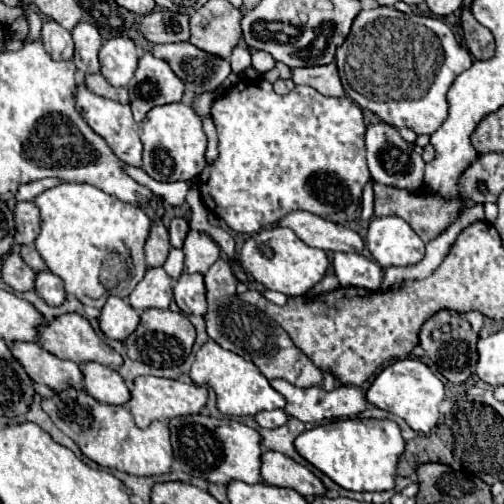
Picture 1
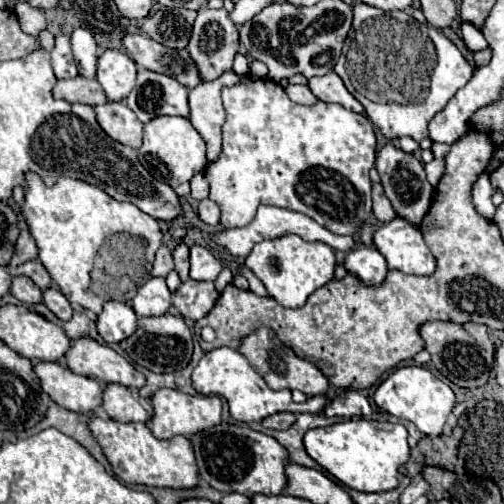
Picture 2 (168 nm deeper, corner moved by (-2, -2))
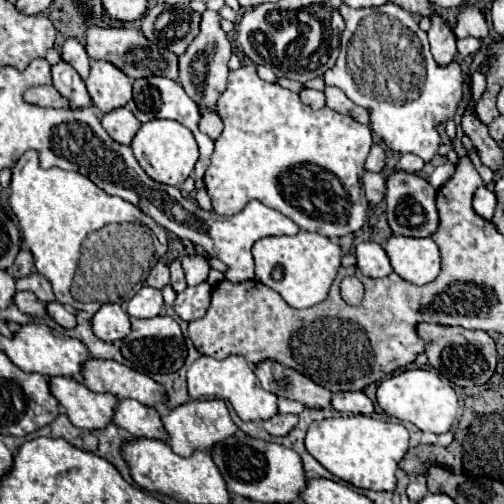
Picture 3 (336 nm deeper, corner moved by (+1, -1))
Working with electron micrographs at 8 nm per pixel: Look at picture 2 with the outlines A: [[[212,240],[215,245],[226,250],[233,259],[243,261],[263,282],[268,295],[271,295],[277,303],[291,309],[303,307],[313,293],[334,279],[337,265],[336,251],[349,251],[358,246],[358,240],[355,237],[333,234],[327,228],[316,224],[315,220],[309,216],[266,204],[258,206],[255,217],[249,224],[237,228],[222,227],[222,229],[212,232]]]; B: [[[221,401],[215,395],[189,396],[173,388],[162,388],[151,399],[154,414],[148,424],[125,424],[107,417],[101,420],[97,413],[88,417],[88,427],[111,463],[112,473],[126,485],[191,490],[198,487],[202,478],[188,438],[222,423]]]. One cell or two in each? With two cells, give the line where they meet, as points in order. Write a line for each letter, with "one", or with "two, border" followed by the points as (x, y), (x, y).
A: two, border (335, 251), (322, 241), (307, 241), (294, 233), (289, 233), (259, 241), (241, 260)
B: two, border (146, 424), (148, 429), (160, 439), (169, 439), (175, 435), (184, 435), (187, 438)

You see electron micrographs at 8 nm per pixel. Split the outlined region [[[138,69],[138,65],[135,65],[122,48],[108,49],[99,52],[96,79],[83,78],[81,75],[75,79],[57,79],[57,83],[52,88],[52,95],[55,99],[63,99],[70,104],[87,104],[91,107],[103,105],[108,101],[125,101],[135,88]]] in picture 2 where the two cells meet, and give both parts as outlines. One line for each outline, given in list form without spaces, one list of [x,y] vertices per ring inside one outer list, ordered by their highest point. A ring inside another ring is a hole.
[[[122,48],[99,52],[96,79],[107,101],[125,101],[135,88],[138,69]]]
[[[81,75],[75,79],[57,79],[52,95],[55,99],[63,99],[70,104],[87,104],[91,107],[108,102],[97,79],[87,79]]]

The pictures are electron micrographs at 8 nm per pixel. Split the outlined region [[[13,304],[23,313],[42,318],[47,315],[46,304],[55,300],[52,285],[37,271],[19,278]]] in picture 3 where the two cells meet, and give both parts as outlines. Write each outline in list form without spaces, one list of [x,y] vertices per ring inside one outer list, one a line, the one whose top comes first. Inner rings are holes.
[[[37,271],[19,278],[15,283],[15,287],[17,291],[32,291],[36,298],[45,304],[55,300],[51,283],[48,282],[48,279],[45,279],[44,275],[37,273]]]
[[[16,291],[13,304],[23,313],[35,316],[36,318],[42,318],[47,315],[46,304],[40,302],[40,299],[36,298],[32,291]]]

